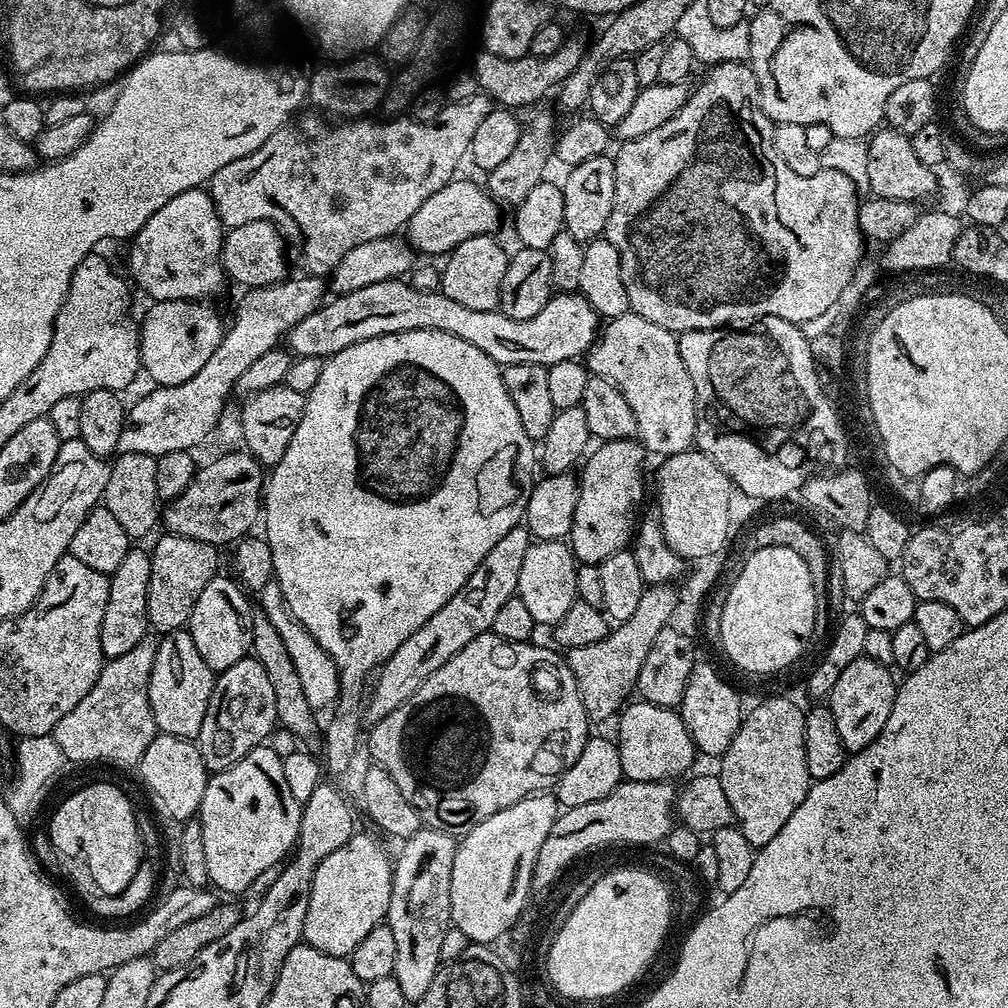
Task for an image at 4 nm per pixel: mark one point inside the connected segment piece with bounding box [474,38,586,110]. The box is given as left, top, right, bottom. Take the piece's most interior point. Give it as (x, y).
(514, 83)

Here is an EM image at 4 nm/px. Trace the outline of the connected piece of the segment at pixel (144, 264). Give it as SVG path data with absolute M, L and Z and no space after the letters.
M203 187L191 188L186 190L182 194L178 194L178 198L170 198L170 202L166 202L166 206L162 206L162 210L158 210L151 218L146 222L146 226L142 226L142 230L138 230L138 234L132 237L128 248L128 268L132 271L132 276L136 279L136 284L145 292L148 296L153 296L153 301L159 302L161 300L198 300L203 301L204 296L208 296L220 283L225 283L226 273L222 267L222 253L224 251L224 238L226 235L226 229L223 224L220 223L218 214L216 213L216 207L212 201L211 195Z

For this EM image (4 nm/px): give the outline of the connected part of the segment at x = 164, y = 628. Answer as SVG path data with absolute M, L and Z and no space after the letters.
M164 534L150 548L152 566L148 587L148 622L157 633L178 632L187 625L194 602L198 602L202 590L206 590L208 583L218 575L216 552L218 548L215 544L171 534Z

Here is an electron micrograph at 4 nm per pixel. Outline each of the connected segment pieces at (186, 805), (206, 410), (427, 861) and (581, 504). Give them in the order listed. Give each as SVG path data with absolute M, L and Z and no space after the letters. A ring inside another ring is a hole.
M157 734L150 746L146 746L146 754L142 754L138 771L140 780L148 791L148 800L152 803L151 811L161 821L187 822L199 813L202 794L206 794L210 773L202 762L199 747L191 739Z
M308 275L312 276L300 276L297 280L285 278L277 284L247 289L236 308L233 324L227 327L223 339L202 369L184 383L153 387L152 392L129 407L122 430L124 440L120 442L117 453L146 453L158 457L164 453L193 451L202 445L215 430L243 371L277 347L287 337L288 331L306 318L306 314L314 314L314 310L325 303L325 281L323 284L316 277L319 275ZM131 438L134 438L134 444L126 441Z
M427 826L421 827L399 845L400 853L394 856L392 866L392 889L390 890L390 902L386 923L394 933L397 946L397 957L394 961L394 970L398 986L402 986L402 994L405 1001L415 1002L430 990L430 982L434 982L436 972L442 967L440 955L442 954L442 937L446 930L453 927L452 911L450 910L450 878L454 874L454 854L457 841L447 836L445 832L439 832Z
M636 438L610 440L601 443L599 447L596 453L593 451L583 461L579 469L579 492L570 533L570 547L577 561L597 566L615 552L625 551L633 543L638 527L636 511L644 500L644 456L646 457L644 445Z

